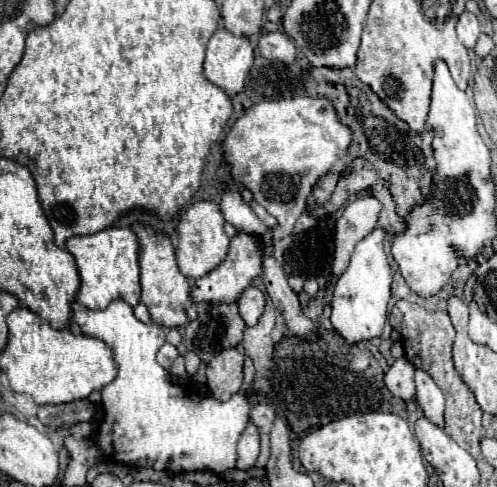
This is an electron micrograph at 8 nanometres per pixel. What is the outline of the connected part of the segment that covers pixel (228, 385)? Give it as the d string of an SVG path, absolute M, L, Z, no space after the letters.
M236 348L222 350L222 354L214 356L208 362L208 370L206 370L208 388L216 400L224 402L240 390L242 362L244 362L244 356Z

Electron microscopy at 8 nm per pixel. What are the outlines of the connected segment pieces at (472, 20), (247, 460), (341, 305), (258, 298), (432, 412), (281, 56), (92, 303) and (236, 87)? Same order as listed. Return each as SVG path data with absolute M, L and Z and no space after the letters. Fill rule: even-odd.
M464 12L460 18L458 18L458 24L456 24L456 30L458 30L458 38L460 42L466 46L466 48L474 48L476 46L476 40L480 36L480 26L478 26L478 18L470 12Z
M248 420L246 430L240 436L238 442L238 462L236 468L238 470L248 470L254 466L256 458L260 454L260 436L258 436L258 428L254 426L252 420Z
M374 230L374 232L370 232L362 242L358 242L358 246L356 246L356 250L352 254L348 270L338 278L338 282L334 286L334 294L332 294L332 302L330 302L330 306L332 306L330 322L332 322L334 330L346 340L346 344L358 344L362 340L378 338L382 334L384 326L390 326L388 316L392 306L398 300L408 300L408 294L416 294L406 288L403 283L404 280L400 279L403 277L400 272L396 272L399 270L395 262L391 262L391 266L388 264L389 258L393 259L393 257L392 254L388 253L391 250L385 250L384 252L384 246L382 246L382 242L386 238L386 232L389 235L400 233L390 232L390 230ZM392 273L393 278L397 278L394 284L392 282Z
M256 286L246 288L244 294L238 298L238 308L240 308L242 320L248 326L254 326L258 322L258 318L264 312L264 306L266 306L266 298L264 298L264 294Z
M416 370L416 404L424 412L424 416L444 428L444 394L436 386L436 382L424 370Z
M266 32L258 40L260 56L268 60L280 60L286 64L292 64L296 60L296 46L286 38L284 32Z
M106 228L88 236L72 236L66 250L74 256L80 272L80 290L76 300L92 310L102 310L114 300L124 300L130 306L140 302L140 268L138 254L140 242L132 228Z
M218 28L206 46L204 76L228 96L234 96L244 90L252 62L254 48L250 38L236 38L228 30Z

